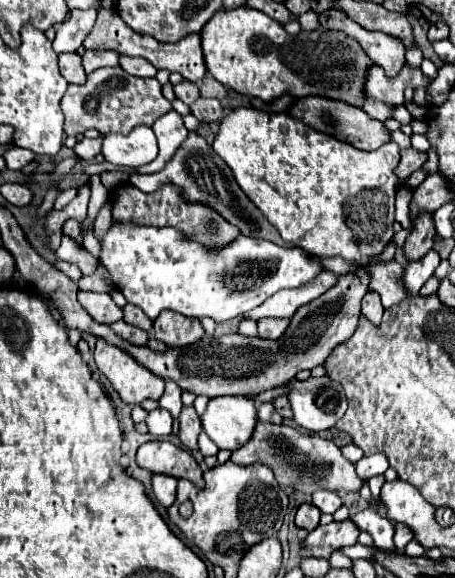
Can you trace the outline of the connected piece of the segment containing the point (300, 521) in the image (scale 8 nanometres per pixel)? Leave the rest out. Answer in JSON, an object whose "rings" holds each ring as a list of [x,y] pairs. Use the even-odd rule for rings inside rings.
{"rings":[[[301,505],[297,509],[297,517],[295,517],[295,525],[299,529],[307,529],[307,531],[313,531],[317,525],[319,525],[319,509],[315,509],[315,505]]]}

